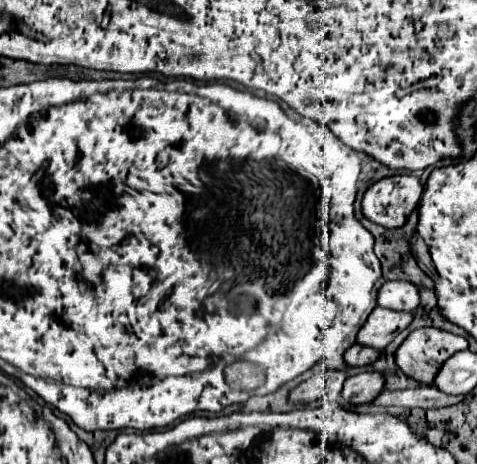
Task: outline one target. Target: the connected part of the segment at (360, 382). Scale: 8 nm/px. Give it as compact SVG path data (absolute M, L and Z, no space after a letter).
M370 370L370 372L362 372L356 376L350 376L344 382L342 388L342 398L354 404L370 404L372 398L376 398L376 394L380 394L380 390L384 390L386 378L384 374Z

